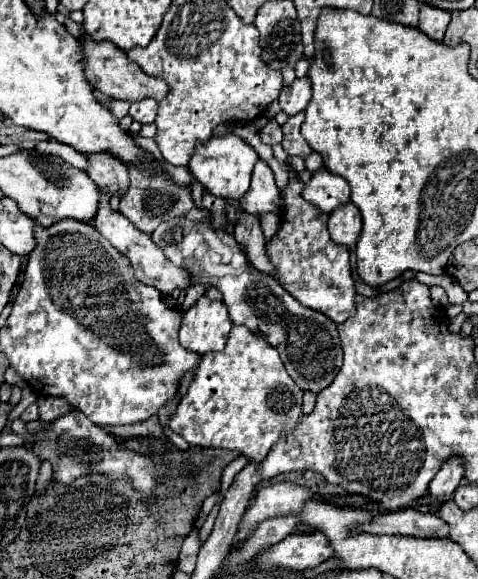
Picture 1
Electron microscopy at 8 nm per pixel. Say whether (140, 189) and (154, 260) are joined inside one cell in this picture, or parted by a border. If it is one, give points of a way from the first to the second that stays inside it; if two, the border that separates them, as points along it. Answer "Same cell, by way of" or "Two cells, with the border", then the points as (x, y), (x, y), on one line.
Two cells, with the border (118, 211), (125, 218), (128, 218), (135, 228), (151, 235)

